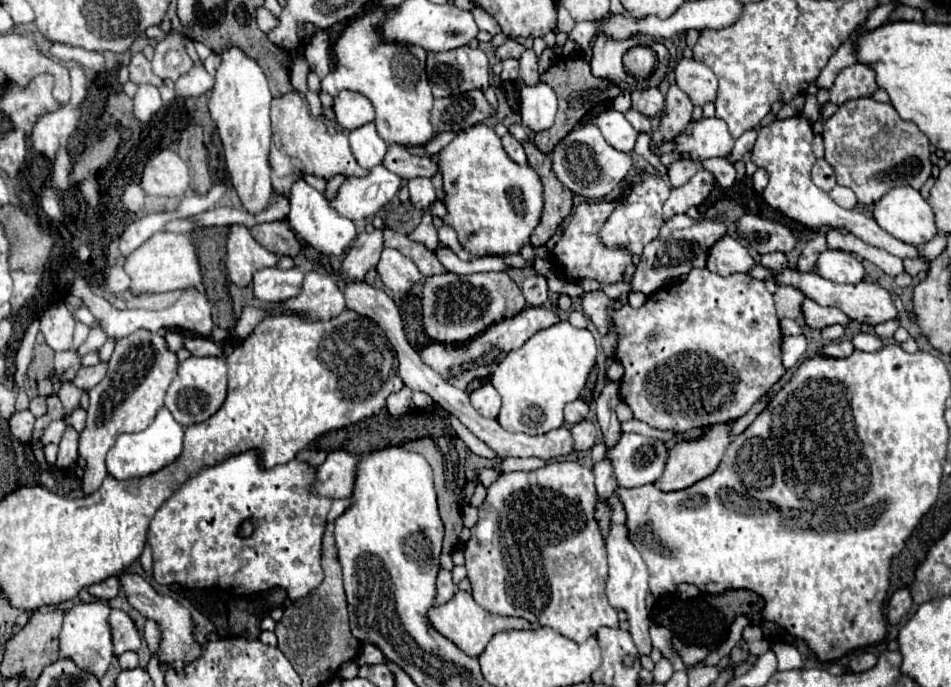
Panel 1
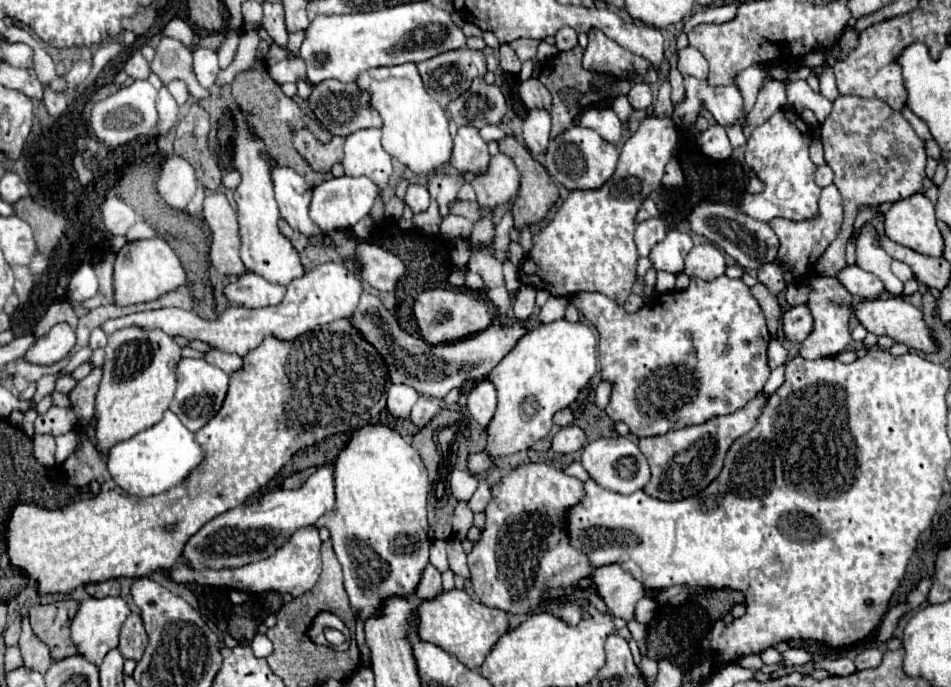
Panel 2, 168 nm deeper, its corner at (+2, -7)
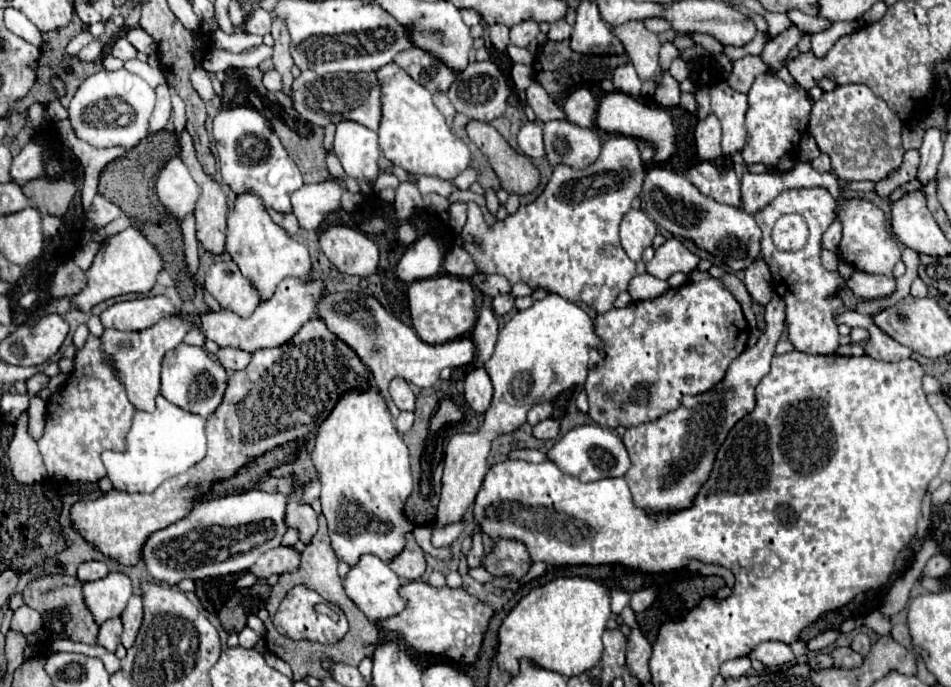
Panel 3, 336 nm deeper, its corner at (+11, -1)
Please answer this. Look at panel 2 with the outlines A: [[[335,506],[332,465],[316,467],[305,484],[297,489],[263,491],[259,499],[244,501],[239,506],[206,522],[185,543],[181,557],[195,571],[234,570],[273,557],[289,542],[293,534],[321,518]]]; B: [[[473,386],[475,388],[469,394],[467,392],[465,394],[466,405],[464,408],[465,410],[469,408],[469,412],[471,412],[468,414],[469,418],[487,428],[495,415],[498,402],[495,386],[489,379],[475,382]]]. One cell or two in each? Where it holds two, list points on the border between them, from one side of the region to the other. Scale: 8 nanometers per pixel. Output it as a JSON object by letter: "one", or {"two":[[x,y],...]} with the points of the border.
{"A":"one","B":"one"}

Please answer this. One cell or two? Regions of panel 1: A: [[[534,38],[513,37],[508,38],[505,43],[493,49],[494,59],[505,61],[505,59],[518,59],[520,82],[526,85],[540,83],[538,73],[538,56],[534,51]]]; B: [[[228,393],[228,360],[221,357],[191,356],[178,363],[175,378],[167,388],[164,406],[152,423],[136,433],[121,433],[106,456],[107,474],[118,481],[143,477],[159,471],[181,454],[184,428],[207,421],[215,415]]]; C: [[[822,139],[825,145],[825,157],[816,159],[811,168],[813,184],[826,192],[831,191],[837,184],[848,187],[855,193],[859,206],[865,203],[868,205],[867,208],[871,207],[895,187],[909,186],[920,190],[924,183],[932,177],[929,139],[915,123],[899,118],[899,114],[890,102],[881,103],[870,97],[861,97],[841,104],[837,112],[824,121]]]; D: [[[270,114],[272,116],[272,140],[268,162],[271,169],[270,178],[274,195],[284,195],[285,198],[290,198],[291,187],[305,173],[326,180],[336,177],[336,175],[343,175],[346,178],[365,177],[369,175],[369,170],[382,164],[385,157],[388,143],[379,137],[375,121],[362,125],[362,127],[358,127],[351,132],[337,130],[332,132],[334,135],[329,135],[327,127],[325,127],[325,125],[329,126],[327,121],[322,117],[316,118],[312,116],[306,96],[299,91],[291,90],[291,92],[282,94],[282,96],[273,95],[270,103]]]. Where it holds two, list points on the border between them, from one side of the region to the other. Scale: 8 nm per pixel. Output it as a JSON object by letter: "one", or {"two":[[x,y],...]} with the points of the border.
{"A":{"two":[[511,40],[518,42],[523,48],[518,60]]},"B":{"two":[[163,406],[173,417],[184,427]]},"C":{"two":[[824,158],[832,169],[837,183]]},"D":{"two":[[350,132],[348,142],[352,155],[368,170]]}}

